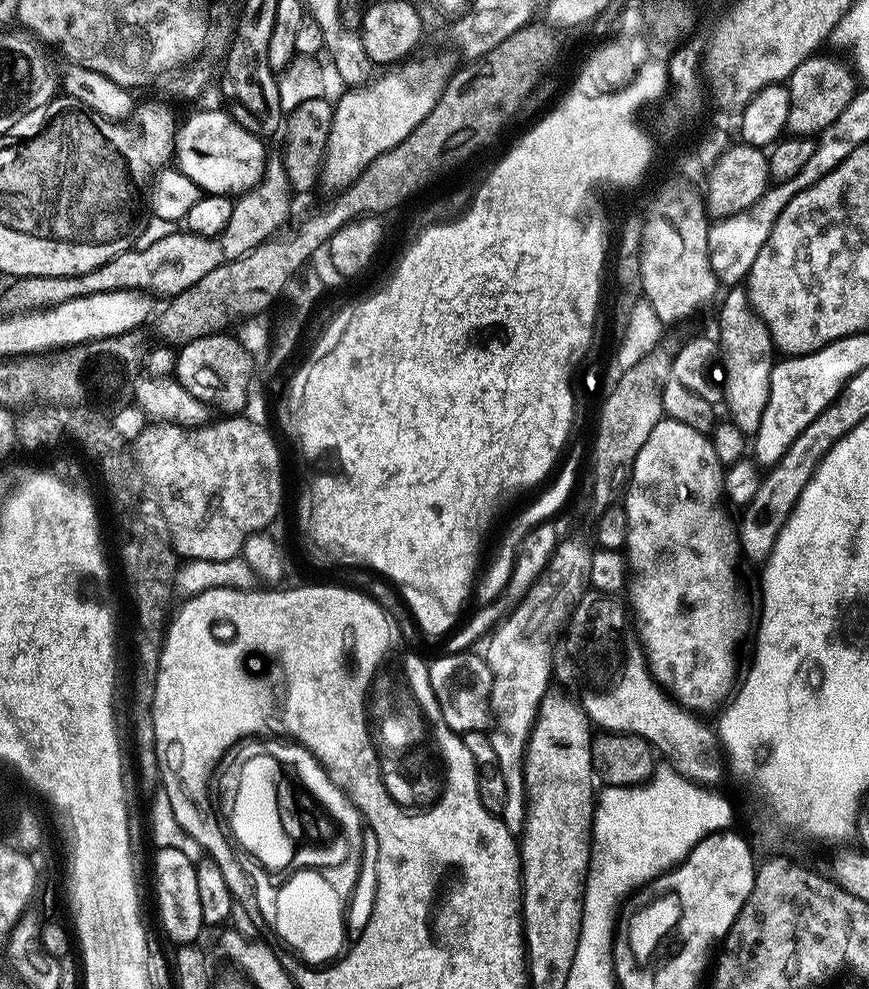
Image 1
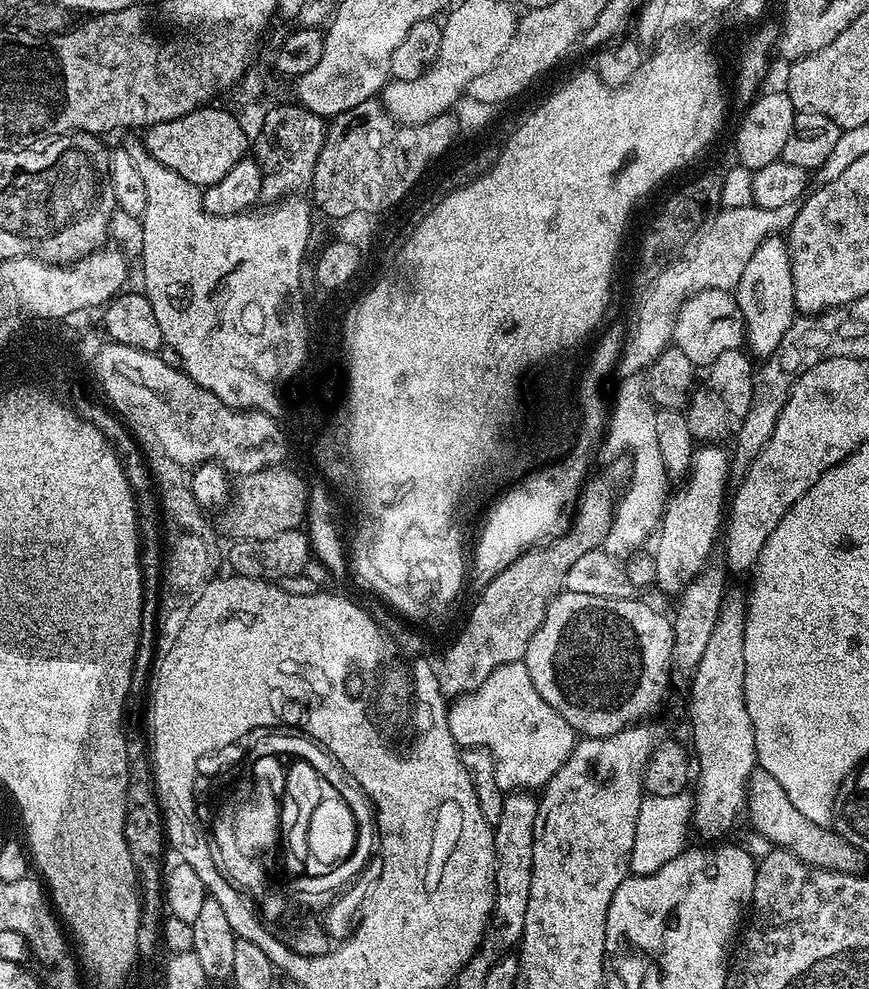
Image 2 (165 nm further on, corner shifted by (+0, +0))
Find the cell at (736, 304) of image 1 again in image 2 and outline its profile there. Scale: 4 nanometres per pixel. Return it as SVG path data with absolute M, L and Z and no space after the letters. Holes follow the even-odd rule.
M783 235L767 236L754 250L742 278L737 282L734 295L738 314L744 320L744 335L747 347L752 347L753 357L767 358L778 346L782 334L790 330L798 313L794 302L792 267L788 262L788 246Z

